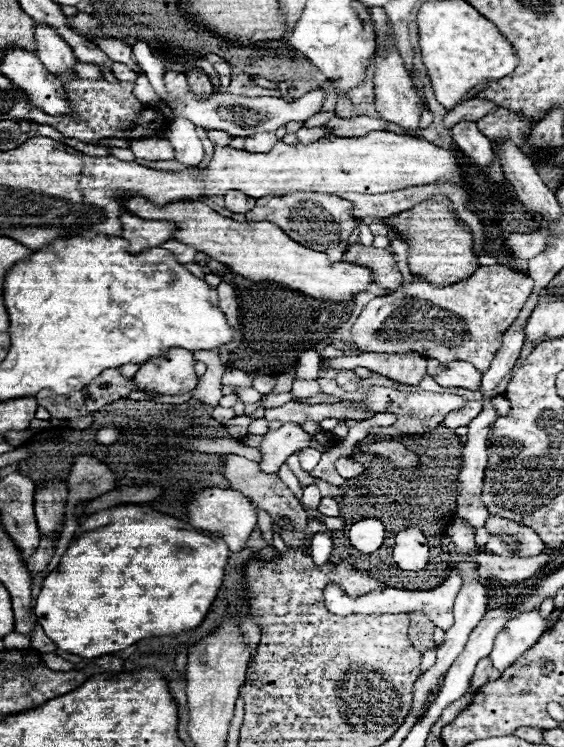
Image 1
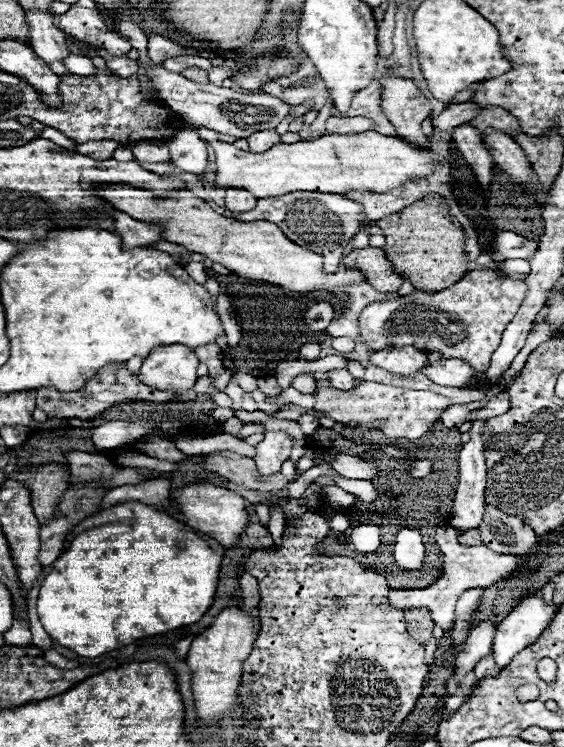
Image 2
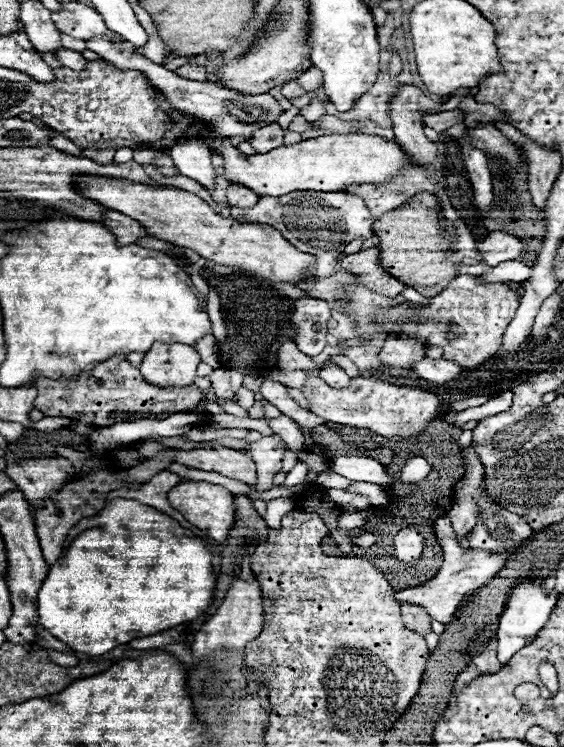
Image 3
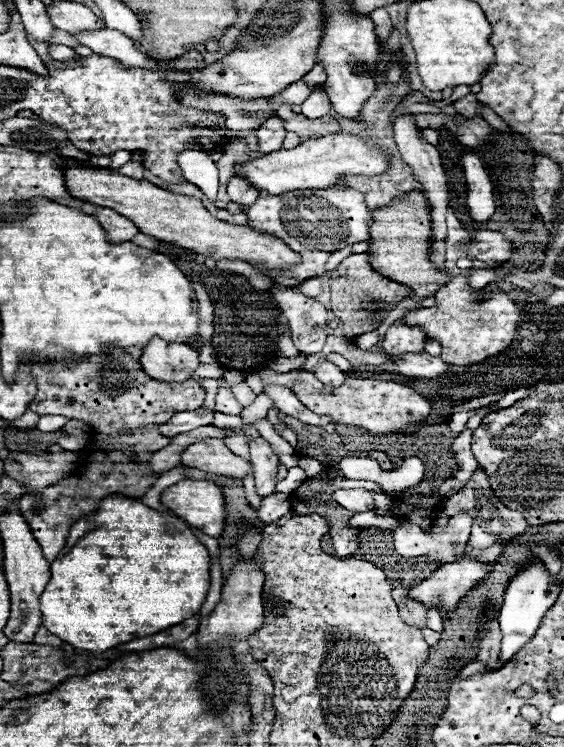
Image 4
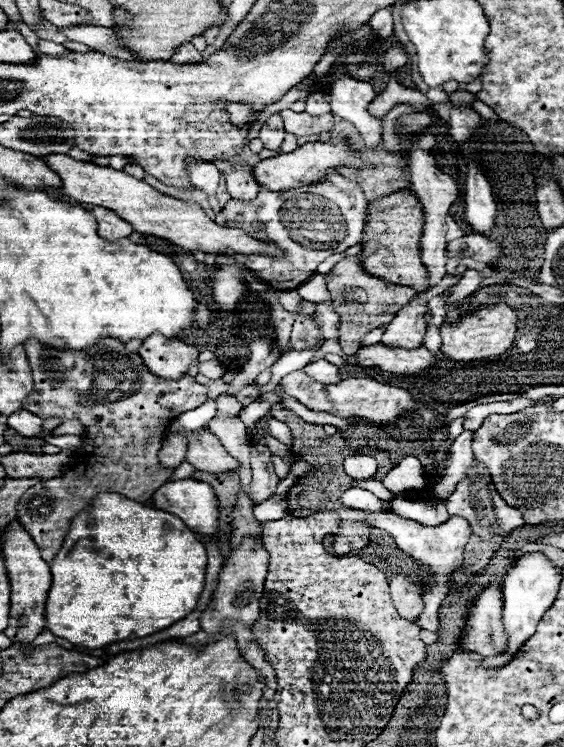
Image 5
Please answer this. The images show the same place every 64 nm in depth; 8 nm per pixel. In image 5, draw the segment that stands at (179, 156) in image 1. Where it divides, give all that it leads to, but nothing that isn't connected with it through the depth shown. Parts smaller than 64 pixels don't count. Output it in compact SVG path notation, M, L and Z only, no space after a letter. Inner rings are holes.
M190 160L188 162L188 176L192 180L193 186L196 188L208 192L209 198L213 200L214 203L210 203L210 206L216 214L222 210L218 206L218 200L215 198L215 192L219 185L220 171L212 162L198 162L198 160Z

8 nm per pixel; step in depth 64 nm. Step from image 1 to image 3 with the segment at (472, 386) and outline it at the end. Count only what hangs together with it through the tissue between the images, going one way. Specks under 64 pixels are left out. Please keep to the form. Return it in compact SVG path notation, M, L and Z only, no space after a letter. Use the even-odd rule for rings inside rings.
M424 358L424 360L418 360L418 364L412 364L412 372L428 382L446 384L446 382L456 380L462 374L462 368L444 358L440 358L440 360Z

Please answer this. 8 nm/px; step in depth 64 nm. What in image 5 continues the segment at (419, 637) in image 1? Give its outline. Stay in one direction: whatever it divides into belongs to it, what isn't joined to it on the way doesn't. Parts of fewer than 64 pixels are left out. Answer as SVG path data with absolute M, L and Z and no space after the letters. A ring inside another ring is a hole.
M398 574L390 578L390 596L398 614L410 622L416 622L424 604L420 596L420 586L416 586L408 576Z

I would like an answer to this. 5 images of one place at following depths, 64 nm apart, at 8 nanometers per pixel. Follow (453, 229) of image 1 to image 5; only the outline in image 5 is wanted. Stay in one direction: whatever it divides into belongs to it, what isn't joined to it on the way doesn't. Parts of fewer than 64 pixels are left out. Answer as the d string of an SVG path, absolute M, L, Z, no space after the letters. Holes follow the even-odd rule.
M392 192L384 200L368 204L368 228L364 230L360 264L370 276L380 276L390 284L404 284L416 288L418 294L428 288L428 274L420 262L420 234L422 234L422 206L418 198L408 192Z

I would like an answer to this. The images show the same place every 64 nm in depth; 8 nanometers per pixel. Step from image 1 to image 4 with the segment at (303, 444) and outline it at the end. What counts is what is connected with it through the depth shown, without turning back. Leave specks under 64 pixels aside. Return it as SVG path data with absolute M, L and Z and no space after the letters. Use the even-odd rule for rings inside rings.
M259 437L249 444L250 462L254 466L254 480L256 480L256 494L266 498L276 490L276 470L278 470L278 456L272 454L270 444Z

